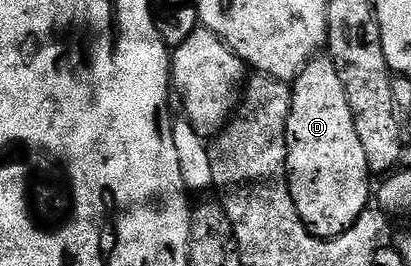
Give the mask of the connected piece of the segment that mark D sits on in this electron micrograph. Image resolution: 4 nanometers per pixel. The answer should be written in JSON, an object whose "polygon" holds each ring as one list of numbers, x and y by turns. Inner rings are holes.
{"polygon":[[315,58,298,73,292,84,292,106,290,107,290,117,288,118,288,130,286,131,286,149,288,150,288,158,286,159,286,170,290,177,290,193,292,194,292,202,296,202,296,210,300,214,300,218,305,222,306,227,314,233,315,236,323,238,333,238,336,236,347,235,358,223,362,213,367,211,369,202,372,200,372,184,370,188,370,179,372,173,368,166,368,158,364,158,364,146,360,146,360,134,356,134,356,126,354,125,354,115,348,106,348,98,344,94,344,86,340,82,340,78,336,74,336,66,334,61,329,58]]}

